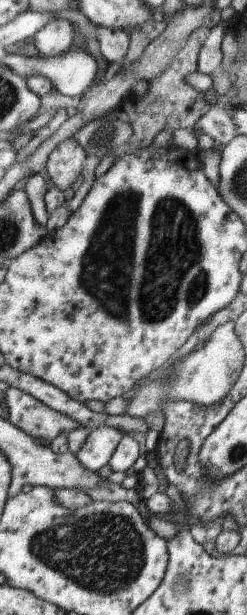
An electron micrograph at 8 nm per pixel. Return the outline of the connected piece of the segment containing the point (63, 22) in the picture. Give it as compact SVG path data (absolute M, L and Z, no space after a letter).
M54 18L34 35L38 56L48 57L68 51L75 37L73 24L64 18Z

